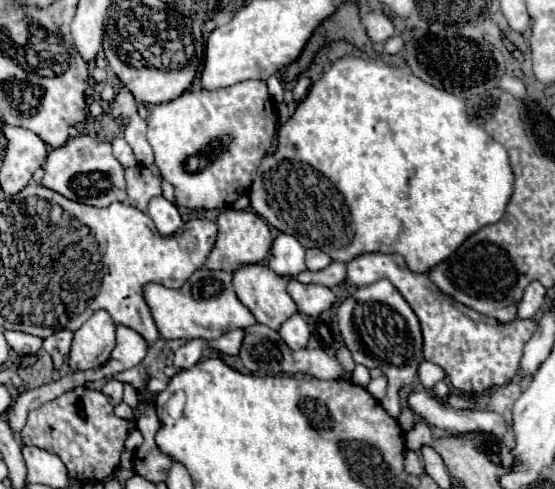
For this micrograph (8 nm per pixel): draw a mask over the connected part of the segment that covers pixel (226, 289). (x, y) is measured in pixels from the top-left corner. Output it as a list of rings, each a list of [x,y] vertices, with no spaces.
[[[200,268],[178,290],[170,290],[160,284],[146,284],[144,298],[152,308],[152,316],[156,320],[158,332],[168,340],[202,338],[210,342],[234,328],[248,328],[258,324],[252,312],[248,312],[248,308],[238,300],[230,272],[214,272],[208,268]]]

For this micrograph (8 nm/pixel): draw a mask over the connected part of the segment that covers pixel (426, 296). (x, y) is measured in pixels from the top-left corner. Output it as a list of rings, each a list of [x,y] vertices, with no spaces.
[[[362,254],[348,262],[348,282],[356,286],[372,284],[382,278],[388,278],[396,286],[418,316],[424,336],[424,358],[442,366],[456,390],[476,394],[492,386],[502,386],[516,376],[520,350],[536,330],[534,320],[516,318],[502,324],[496,318],[484,316],[442,292],[428,274],[412,272],[400,254]]]

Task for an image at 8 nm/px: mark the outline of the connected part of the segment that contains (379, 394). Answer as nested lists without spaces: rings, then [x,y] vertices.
[[[385,376],[372,379],[367,386],[368,392],[372,394],[376,399],[382,400],[386,394],[387,380]]]

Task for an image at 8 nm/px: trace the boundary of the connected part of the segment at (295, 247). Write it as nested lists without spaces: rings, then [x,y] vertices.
[[[278,234],[278,238],[272,244],[268,266],[276,274],[282,274],[282,276],[298,276],[298,274],[302,274],[306,270],[302,244],[294,236]]]

